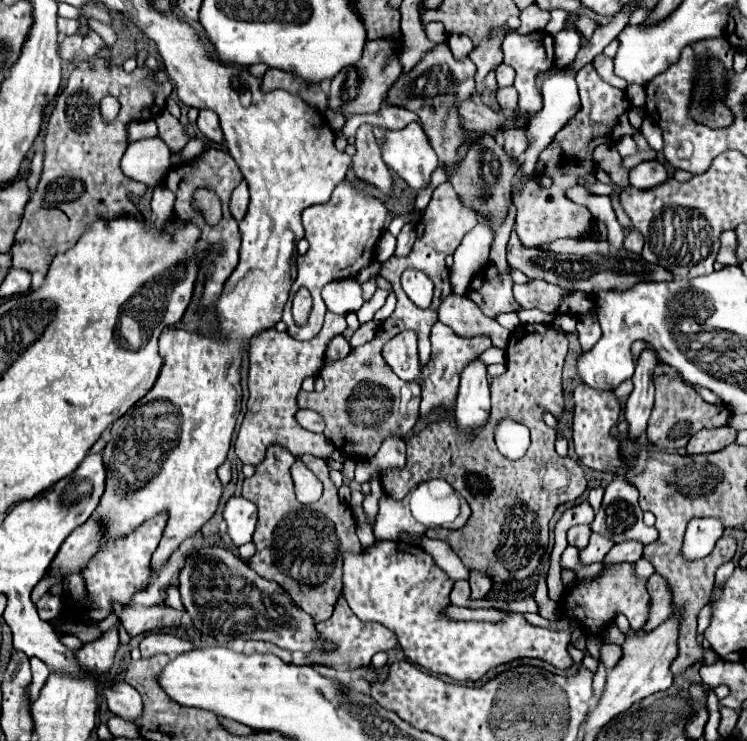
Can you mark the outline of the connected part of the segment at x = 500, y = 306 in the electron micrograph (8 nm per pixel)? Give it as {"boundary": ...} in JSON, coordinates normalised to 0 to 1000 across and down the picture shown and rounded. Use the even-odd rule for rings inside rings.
{"boundary":[[[653,352],[632,377],[624,401],[640,406],[643,420],[656,420],[656,430],[664,430],[669,422],[693,422],[699,417],[685,398],[685,385],[683,360],[669,368],[664,358]]]}

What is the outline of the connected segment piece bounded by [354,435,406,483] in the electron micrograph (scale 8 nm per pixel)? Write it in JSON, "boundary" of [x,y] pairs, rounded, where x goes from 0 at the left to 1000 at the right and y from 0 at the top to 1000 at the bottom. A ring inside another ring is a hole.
{"boundary":[[[522,587],[522,590],[511,598],[509,609],[506,609],[498,619],[482,622],[482,625],[477,628],[477,644],[474,644],[474,646],[477,646],[479,652],[487,652],[487,649],[493,649],[498,641],[506,641],[511,633],[517,633],[517,630],[535,630],[535,628],[541,628],[541,622],[544,622],[541,592],[533,590],[533,587]]]}

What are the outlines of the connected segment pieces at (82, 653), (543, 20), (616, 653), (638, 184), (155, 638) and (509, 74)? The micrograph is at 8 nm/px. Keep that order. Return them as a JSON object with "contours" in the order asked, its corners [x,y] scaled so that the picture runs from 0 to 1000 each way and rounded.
{"contours":[[[[155,849],[142,852],[131,865],[115,868],[107,879],[102,879],[102,892],[107,892],[107,897],[112,897],[112,903],[118,903],[120,908],[134,911],[147,903],[158,870],[161,865]]],[[[708,8],[696,15],[697,35],[693,40],[681,42],[680,46],[693,45],[703,47],[707,45],[727,42],[736,27],[736,18],[722,12],[719,8]]],[[[809,870],[803,879],[803,895],[809,895],[811,903],[819,903],[825,892],[830,889],[830,873],[827,870]]],[[[867,217],[867,220],[857,220],[843,231],[843,247],[851,255],[876,255],[886,247],[892,247],[897,242],[892,225],[881,217]]],[[[201,854],[187,865],[190,887],[203,887],[203,884],[212,884],[212,881],[220,881],[225,887],[236,887],[236,884],[254,879],[257,873],[260,870],[254,865],[225,857],[225,854]]],[[[669,88],[664,93],[664,107],[667,107],[667,117],[683,117],[688,112],[688,93],[680,88]]]]}

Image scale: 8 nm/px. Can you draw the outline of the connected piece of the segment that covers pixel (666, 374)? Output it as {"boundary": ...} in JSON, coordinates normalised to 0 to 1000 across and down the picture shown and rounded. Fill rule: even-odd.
{"boundary":[[[881,490],[878,495],[881,495],[881,501],[876,503],[878,541],[876,541],[873,560],[867,565],[867,595],[873,601],[878,601],[881,606],[910,606],[910,603],[918,603],[921,592],[937,579],[942,576],[956,579],[975,571],[977,555],[967,541],[956,547],[940,541],[940,536],[908,509],[905,498],[900,498],[892,490]]]}

